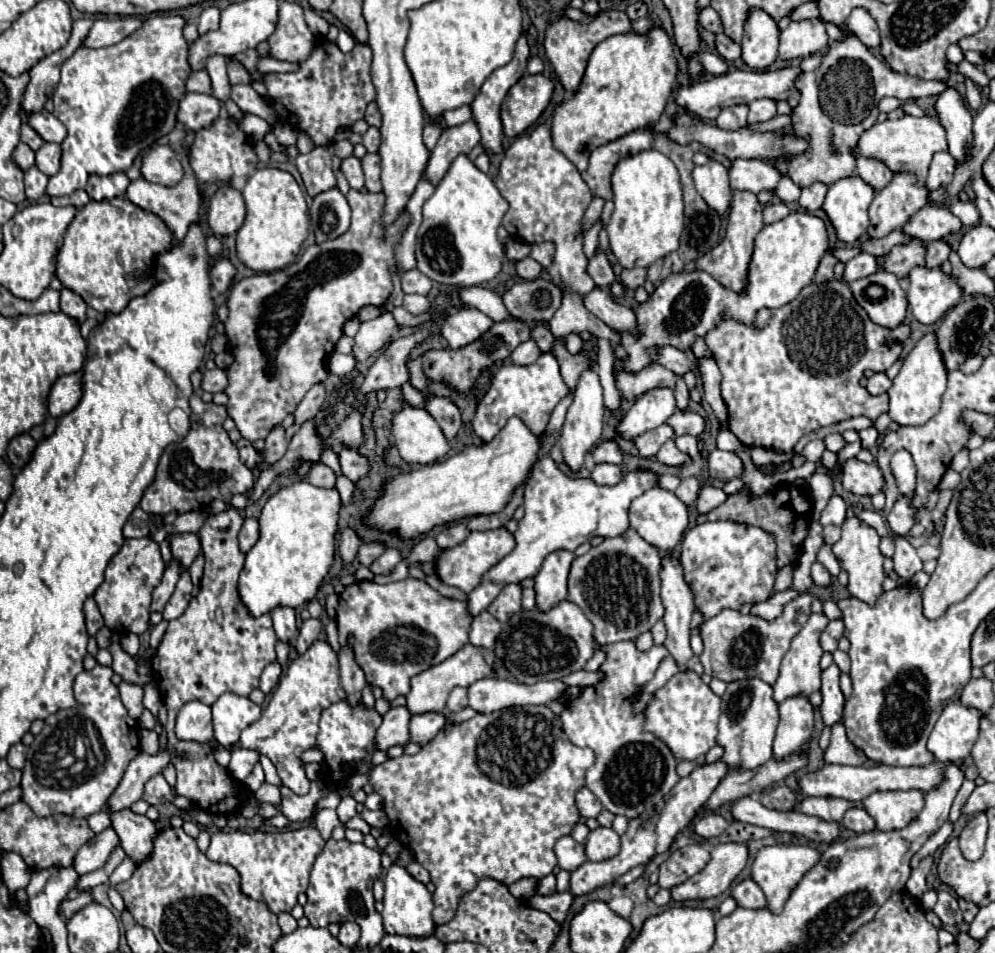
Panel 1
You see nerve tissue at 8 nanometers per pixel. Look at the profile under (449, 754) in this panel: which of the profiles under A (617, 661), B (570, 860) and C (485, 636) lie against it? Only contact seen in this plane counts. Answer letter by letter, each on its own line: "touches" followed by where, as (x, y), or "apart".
A: touches (579, 747)
B: touches (554, 845)
C: apart

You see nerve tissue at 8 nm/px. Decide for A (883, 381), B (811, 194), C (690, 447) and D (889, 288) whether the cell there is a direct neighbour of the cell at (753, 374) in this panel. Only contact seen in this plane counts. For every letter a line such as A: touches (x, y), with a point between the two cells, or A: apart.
A: touches (871, 393)
B: apart
C: apart
D: touches (865, 310)

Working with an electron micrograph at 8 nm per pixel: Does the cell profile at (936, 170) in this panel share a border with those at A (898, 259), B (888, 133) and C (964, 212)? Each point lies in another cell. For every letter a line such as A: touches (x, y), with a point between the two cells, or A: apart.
A: apart
B: touches (930, 163)
C: apart

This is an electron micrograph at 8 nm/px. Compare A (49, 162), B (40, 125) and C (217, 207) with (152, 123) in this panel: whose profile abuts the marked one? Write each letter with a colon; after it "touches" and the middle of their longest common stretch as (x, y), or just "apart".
A: touches (60, 162)
B: touches (63, 125)
C: apart

